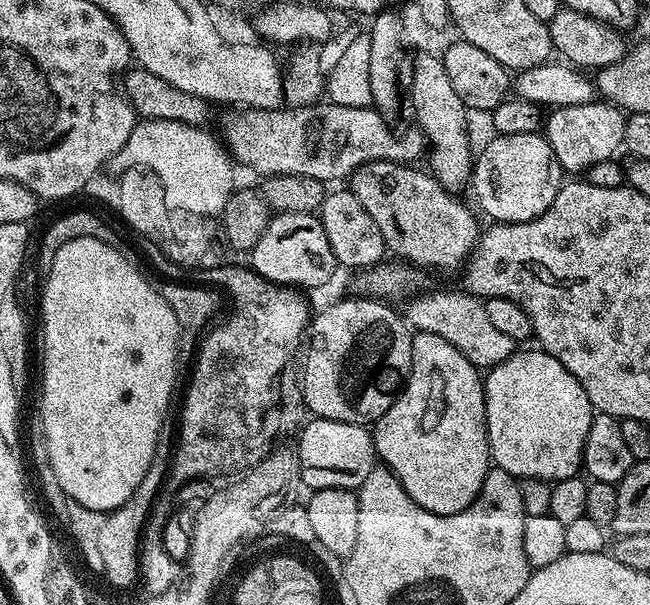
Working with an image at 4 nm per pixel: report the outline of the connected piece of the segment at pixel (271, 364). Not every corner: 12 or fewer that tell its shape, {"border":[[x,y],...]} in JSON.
{"border":[[251,267],[209,269],[233,312],[199,345],[162,485],[273,451],[276,379],[308,304]]}

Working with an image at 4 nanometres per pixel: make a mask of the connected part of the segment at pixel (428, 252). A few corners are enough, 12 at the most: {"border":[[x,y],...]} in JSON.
{"border":[[389,160],[350,190],[385,249],[463,269],[482,224],[431,171]]}

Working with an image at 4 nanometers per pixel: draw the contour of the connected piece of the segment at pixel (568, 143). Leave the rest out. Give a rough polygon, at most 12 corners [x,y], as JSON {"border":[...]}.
{"border":[[597,98],[551,109],[542,135],[565,173],[625,147],[625,113]]}

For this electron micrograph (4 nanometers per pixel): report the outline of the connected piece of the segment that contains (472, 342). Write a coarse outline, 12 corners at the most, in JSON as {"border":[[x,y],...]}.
{"border":[[424,292],[402,308],[416,332],[446,338],[475,368],[506,362],[517,341],[481,297]]}

